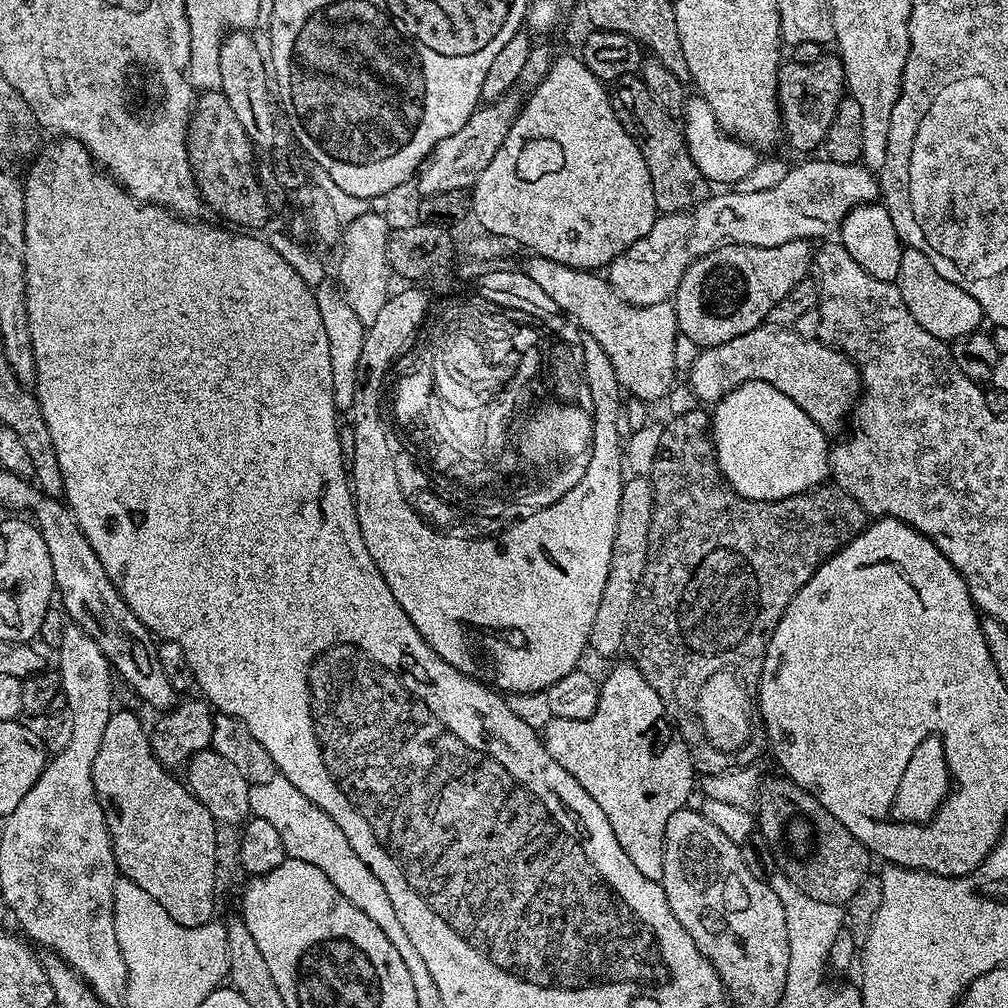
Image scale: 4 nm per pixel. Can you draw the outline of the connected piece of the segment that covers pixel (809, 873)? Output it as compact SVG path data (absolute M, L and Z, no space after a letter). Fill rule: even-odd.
M775 774L759 785L758 799L754 804L755 823L758 825L759 835L766 838L766 842L772 848L776 859L778 871L783 876L788 876L802 894L810 894L810 898L818 898L818 902L827 904L847 905L850 898L854 898L854 890L862 886L862 882L869 876L868 860L870 853L822 802L818 802L802 786L798 786L793 780L789 780L783 774Z

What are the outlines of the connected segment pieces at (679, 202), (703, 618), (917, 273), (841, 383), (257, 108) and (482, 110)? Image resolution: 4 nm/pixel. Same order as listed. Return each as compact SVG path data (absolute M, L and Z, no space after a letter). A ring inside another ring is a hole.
M633 74L618 78L611 85L610 95L618 122L622 122L626 134L634 138L638 150L642 150L642 158L646 158L646 170L650 170L657 213L684 212L707 200L710 195L710 182L694 166L677 117L662 108L641 77Z
M692 408L689 412L678 413L673 418L670 426L667 427L665 425L660 429L658 456L654 458L654 466L650 477L652 481L652 521L650 522L650 538L648 539L648 561L644 567L644 577L640 583L636 604L632 608L632 619L628 623L626 648L627 651L632 651L636 658L643 658L647 652L708 652L708 654L704 654L704 656L708 656L706 660L702 658L702 660L698 660L698 664L694 662L688 668L682 668L684 676L680 676L680 686L676 686L674 690L662 692L662 690L658 690L658 686L655 686L656 682L650 682L650 686L654 686L654 694L658 694L658 698L662 698L662 706L669 721L671 721L679 736L687 744L693 768L696 769L697 773L703 775L718 775L732 769L755 765L759 761L760 747L762 749L765 747L766 736L762 731L758 693L760 691L760 675L764 665L764 655L768 649L770 638L774 634L774 630L778 626L786 606L790 606L794 594L798 590L802 590L802 586L806 586L806 582L810 582L810 578L816 572L816 567L822 562L829 560L838 549L849 544L852 538L858 536L860 531L866 527L866 514L860 509L858 502L854 502L854 498L850 498L850 494L846 494L846 490L842 490L838 485L831 482L825 482L818 488L811 488L809 492L803 492L797 496L782 498L781 500L742 498L724 481L724 475L716 464L716 447L712 444L709 413L707 411L703 412L700 408ZM716 674L732 676L736 680L736 686L740 688L740 692L744 694L744 698L748 702L747 736L744 736L744 740L741 740L740 744L736 745L735 748L722 748L716 744L716 741L705 738L708 734L708 728L705 727L704 714L702 714L704 706L698 704L698 695L700 694L700 688L703 688L704 684Z
M905 247L902 254L898 287L902 302L906 302L906 310L914 314L914 322L918 322L922 330L930 330L930 334L945 342L977 331L979 320L985 315L978 302L974 302L974 298L970 298L970 294L966 294L962 286L946 282L946 278L942 278L942 274L938 274L938 270L930 266L930 258L926 258L926 254L910 247Z
M761 326L730 342L722 342L713 348L701 348L698 358L687 369L688 384L700 400L721 400L730 390L751 380L761 380L774 390L782 390L790 402L794 402L820 427L825 434L833 434L845 427L856 401L862 395L860 370L845 352L839 352L819 338L803 340L791 327Z
M232 30L220 43L218 70L220 71L219 91L242 122L242 130L252 140L257 149L277 147L278 110L274 105L274 94L270 89L270 68L266 56L260 53L258 45L252 41L253 33L248 30Z
M509 94L503 96L501 100L485 103L477 108L476 113L466 122L466 126L462 126L462 130L454 130L454 134L450 134L450 138L442 138L442 142L438 142L436 149L421 164L420 171L414 180L414 185L416 184L421 197L442 194L446 190L471 189L472 185L476 183L477 178L482 174L482 170L486 170L486 166L490 166L490 158L494 158L494 154L498 154L498 146L502 146L510 126L516 120L516 114L520 111L522 104L519 99L516 101L514 96Z

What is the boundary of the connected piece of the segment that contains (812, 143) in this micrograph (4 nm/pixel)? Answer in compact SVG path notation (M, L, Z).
M821 55L818 62L794 64L784 62L780 65L776 97L780 103L780 127L783 139L800 154L812 154L823 145L830 130L830 122L846 95L844 66L839 55Z

